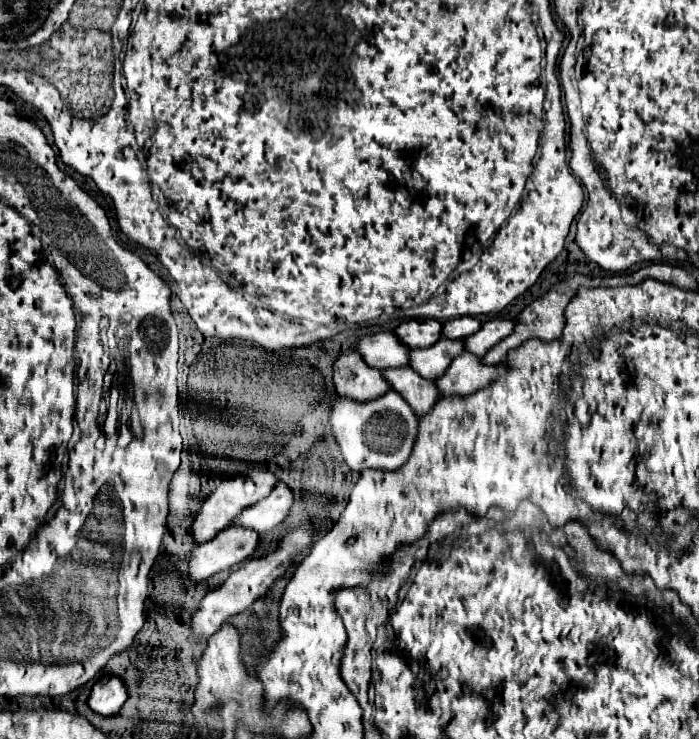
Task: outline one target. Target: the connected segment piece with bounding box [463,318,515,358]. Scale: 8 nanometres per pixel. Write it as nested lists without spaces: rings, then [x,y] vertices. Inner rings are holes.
[[[495,318],[495,320],[489,320],[489,322],[483,322],[481,328],[467,336],[463,340],[463,346],[467,352],[475,354],[475,356],[485,356],[485,352],[495,346],[501,338],[509,336],[513,332],[513,320],[501,320],[501,318]]]

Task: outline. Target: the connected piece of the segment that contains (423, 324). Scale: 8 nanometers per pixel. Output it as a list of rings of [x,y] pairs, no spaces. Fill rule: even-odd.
[[[407,320],[407,322],[401,322],[393,330],[393,334],[397,334],[397,338],[401,338],[401,342],[405,342],[405,346],[409,346],[409,350],[427,348],[441,338],[441,322],[437,322],[437,320]]]

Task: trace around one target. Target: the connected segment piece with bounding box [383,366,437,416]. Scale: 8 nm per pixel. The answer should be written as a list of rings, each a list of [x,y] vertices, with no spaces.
[[[389,368],[383,370],[385,380],[389,382],[391,390],[401,394],[405,402],[409,402],[411,410],[421,416],[425,414],[435,402],[437,402],[437,386],[433,380],[425,380],[419,374],[415,374],[411,368]]]

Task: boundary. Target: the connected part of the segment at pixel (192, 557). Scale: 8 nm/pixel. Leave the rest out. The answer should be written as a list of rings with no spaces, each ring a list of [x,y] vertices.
[[[225,528],[221,530],[213,540],[199,544],[189,556],[187,556],[187,578],[195,584],[205,582],[207,578],[211,578],[217,572],[225,572],[235,568],[235,564],[243,564],[245,560],[249,560],[255,552],[255,546],[259,542],[259,536],[251,530],[243,530],[243,528]]]

